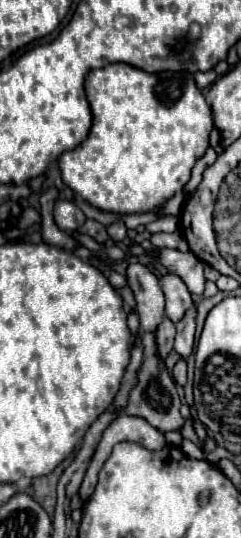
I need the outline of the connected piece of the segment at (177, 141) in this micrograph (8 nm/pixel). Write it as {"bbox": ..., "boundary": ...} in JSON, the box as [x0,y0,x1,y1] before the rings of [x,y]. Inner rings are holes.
{"bbox":[60,63,214,213],"boundary":[[[110,63],[102,69],[92,69],[86,75],[84,89],[92,109],[92,127],[76,149],[60,155],[64,183],[96,209],[112,213],[154,211],[174,193],[182,191],[194,163],[206,153],[208,137],[214,127],[212,109],[198,89],[194,75],[188,71],[148,73],[128,63]]]}

